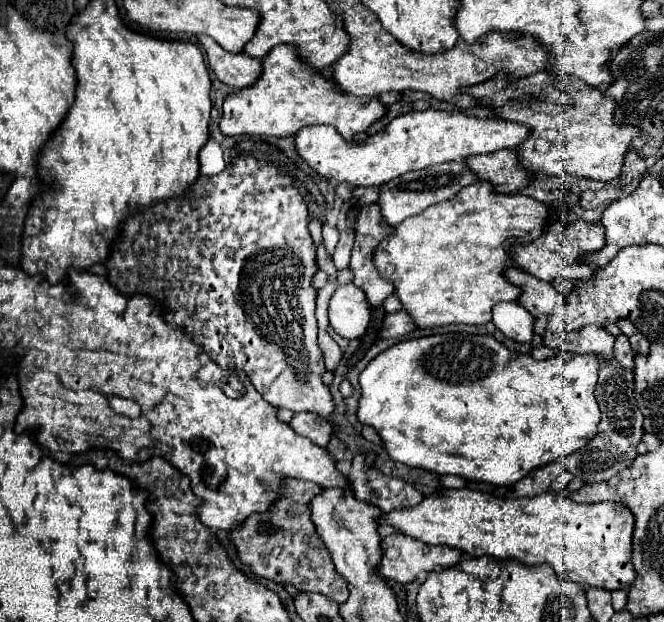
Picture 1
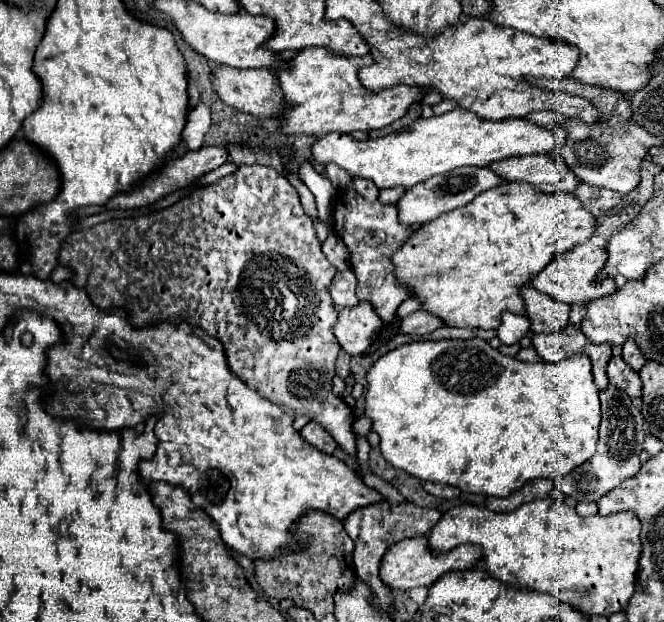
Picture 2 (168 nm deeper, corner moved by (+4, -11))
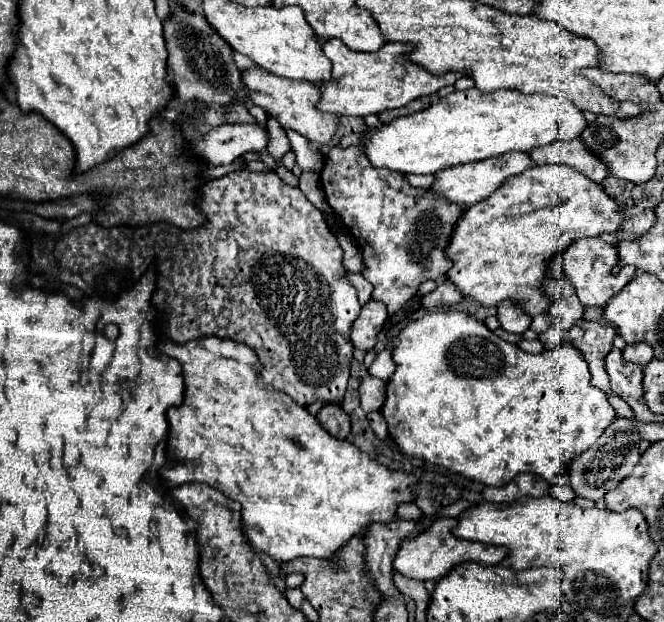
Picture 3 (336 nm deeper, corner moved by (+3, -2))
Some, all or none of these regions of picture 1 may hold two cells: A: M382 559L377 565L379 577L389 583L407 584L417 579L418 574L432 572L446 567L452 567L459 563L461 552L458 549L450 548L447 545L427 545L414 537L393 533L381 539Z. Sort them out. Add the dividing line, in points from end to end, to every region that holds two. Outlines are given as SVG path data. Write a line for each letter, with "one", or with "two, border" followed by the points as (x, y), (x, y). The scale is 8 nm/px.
A: one

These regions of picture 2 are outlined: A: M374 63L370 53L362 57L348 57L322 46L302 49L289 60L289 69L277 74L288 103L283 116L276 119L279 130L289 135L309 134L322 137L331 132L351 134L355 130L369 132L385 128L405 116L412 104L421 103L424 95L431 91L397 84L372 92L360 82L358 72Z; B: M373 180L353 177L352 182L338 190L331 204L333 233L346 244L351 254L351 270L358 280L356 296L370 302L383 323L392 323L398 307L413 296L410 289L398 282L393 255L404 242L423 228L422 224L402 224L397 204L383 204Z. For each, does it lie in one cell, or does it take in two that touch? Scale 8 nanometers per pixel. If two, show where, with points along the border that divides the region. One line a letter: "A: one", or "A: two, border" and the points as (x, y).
A: one
B: one

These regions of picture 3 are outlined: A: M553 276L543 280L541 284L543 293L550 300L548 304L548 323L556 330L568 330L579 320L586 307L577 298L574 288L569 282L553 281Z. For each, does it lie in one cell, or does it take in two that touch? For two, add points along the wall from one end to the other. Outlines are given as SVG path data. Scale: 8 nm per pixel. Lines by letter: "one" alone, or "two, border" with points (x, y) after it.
A: one

